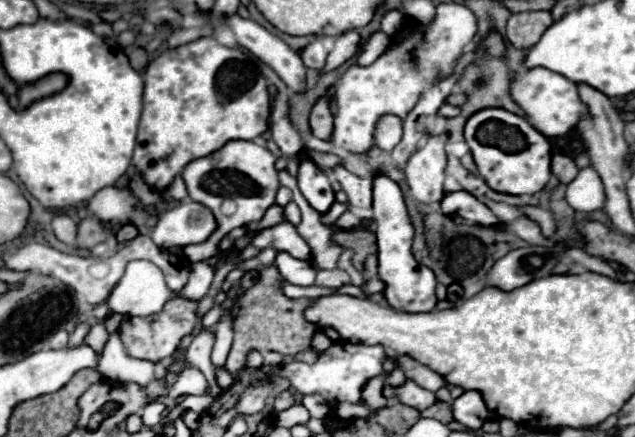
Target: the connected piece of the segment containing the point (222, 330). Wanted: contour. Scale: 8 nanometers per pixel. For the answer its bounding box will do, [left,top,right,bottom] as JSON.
[212,315,234,367]

